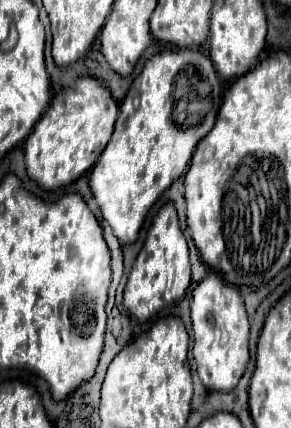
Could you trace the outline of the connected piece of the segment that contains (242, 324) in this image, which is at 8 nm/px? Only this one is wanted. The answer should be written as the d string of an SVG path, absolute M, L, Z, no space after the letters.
M217 273L207 275L193 289L191 319L195 335L195 363L207 391L233 391L249 363L249 319L239 289L225 283Z

